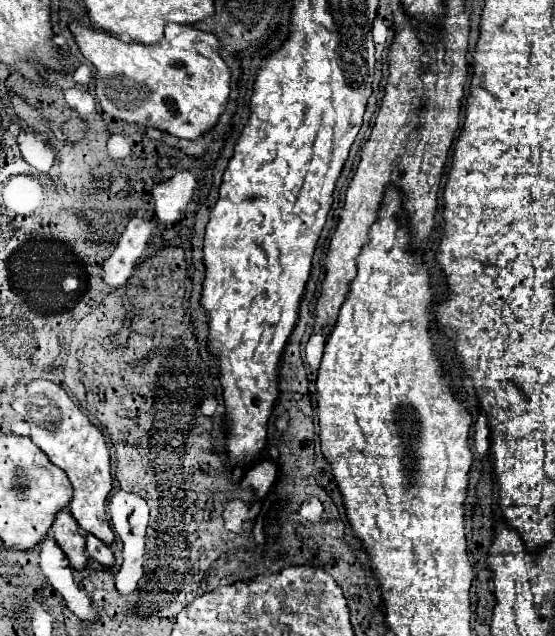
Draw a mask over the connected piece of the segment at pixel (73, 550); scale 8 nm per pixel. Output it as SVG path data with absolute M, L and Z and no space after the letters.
M64 508L64 512L60 512L60 516L56 516L56 520L52 524L52 536L54 536L56 544L62 548L62 552L66 554L66 558L70 560L72 568L84 570L88 564L88 556L84 552L86 538L80 532L76 520L72 520L72 514L68 512L68 508Z

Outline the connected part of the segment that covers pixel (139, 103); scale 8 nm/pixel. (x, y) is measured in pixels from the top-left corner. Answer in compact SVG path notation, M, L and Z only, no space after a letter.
M72 20L68 24L82 56L94 66L94 96L98 98L102 110L112 118L134 122L142 126L152 126L162 132L168 132L178 138L194 140L210 130L220 114L226 108L230 94L230 72L224 60L220 58L220 42L216 36L208 32L200 32L192 26L168 24L164 28L164 38L156 44L140 44L140 42L124 42L108 32L94 30L80 20Z

